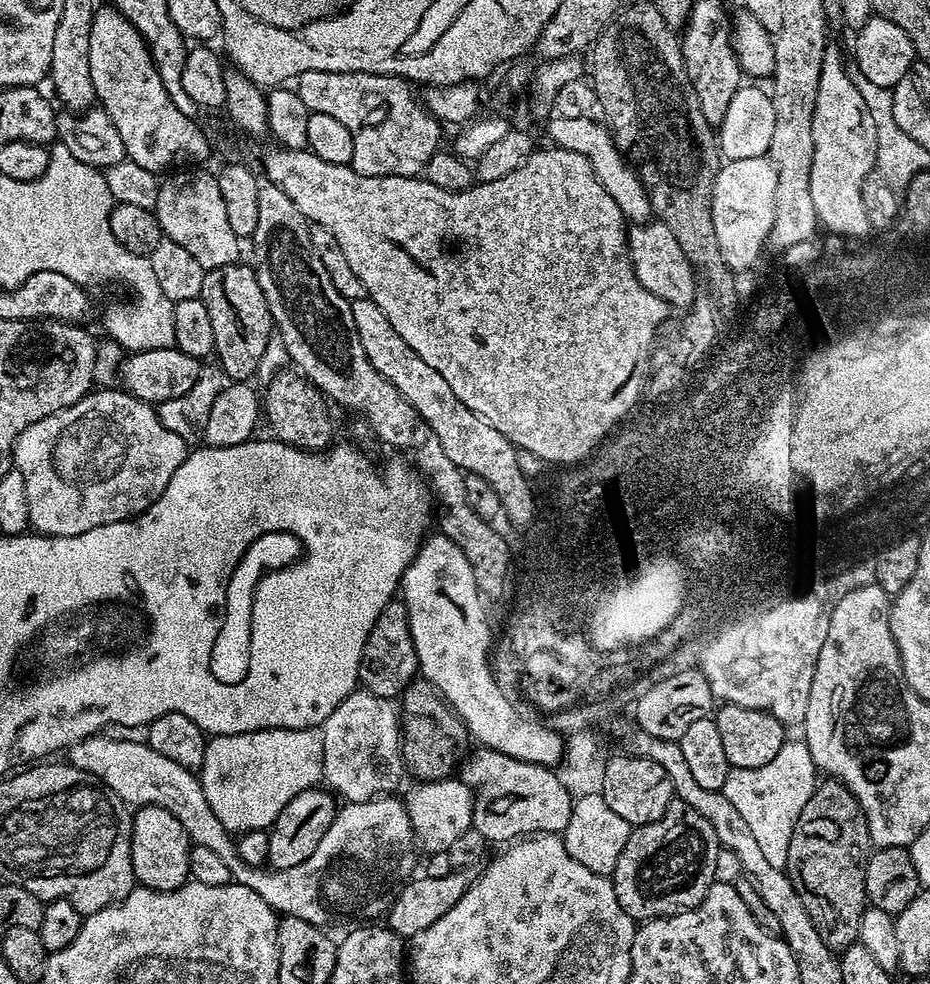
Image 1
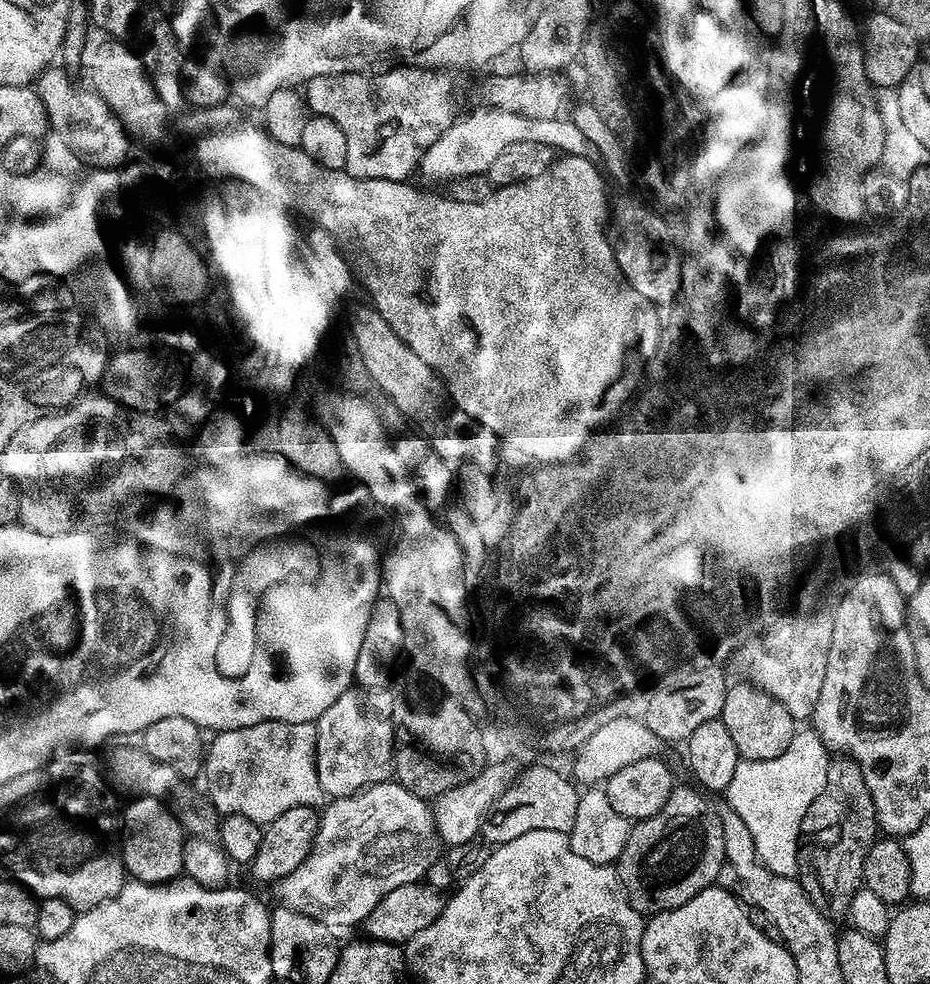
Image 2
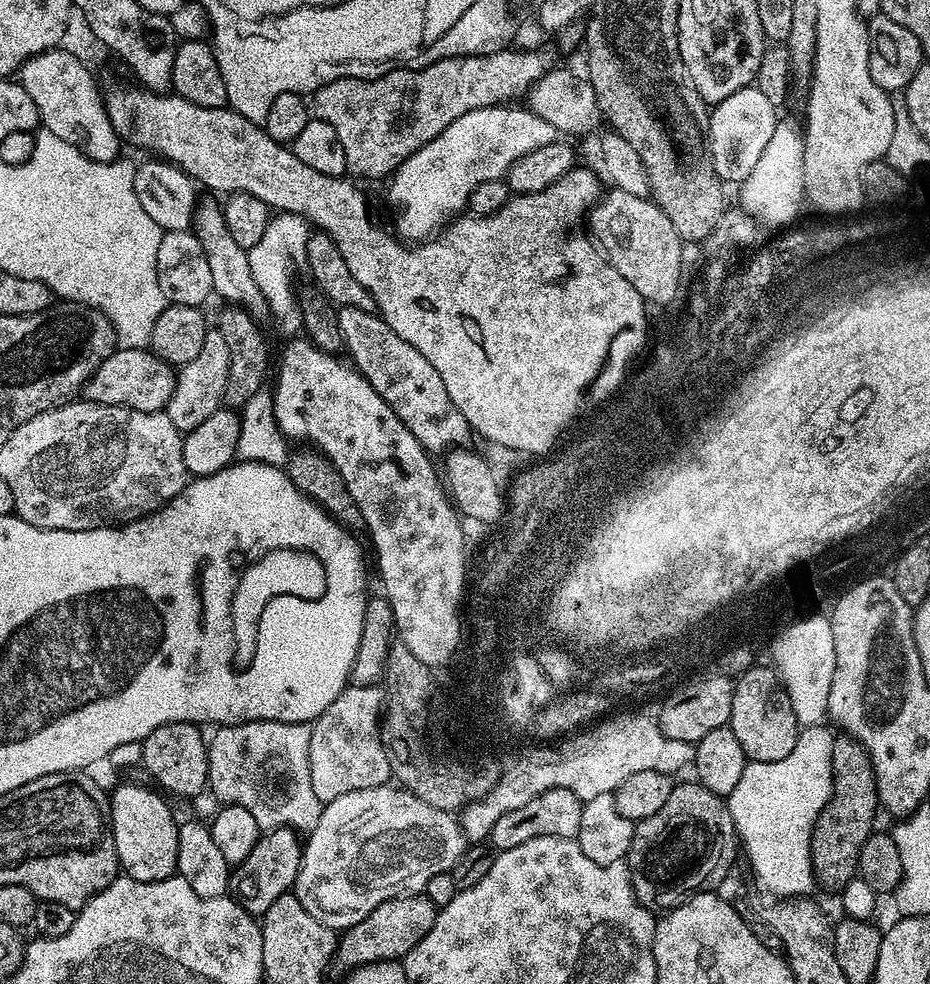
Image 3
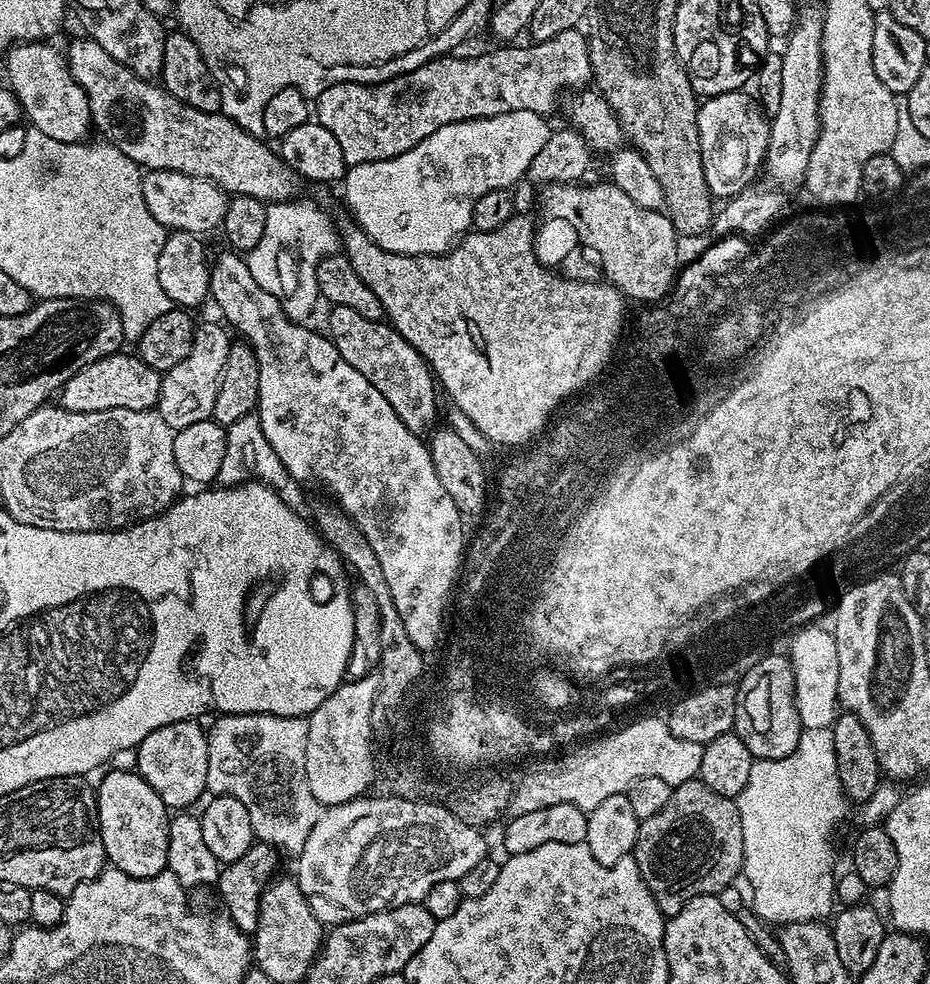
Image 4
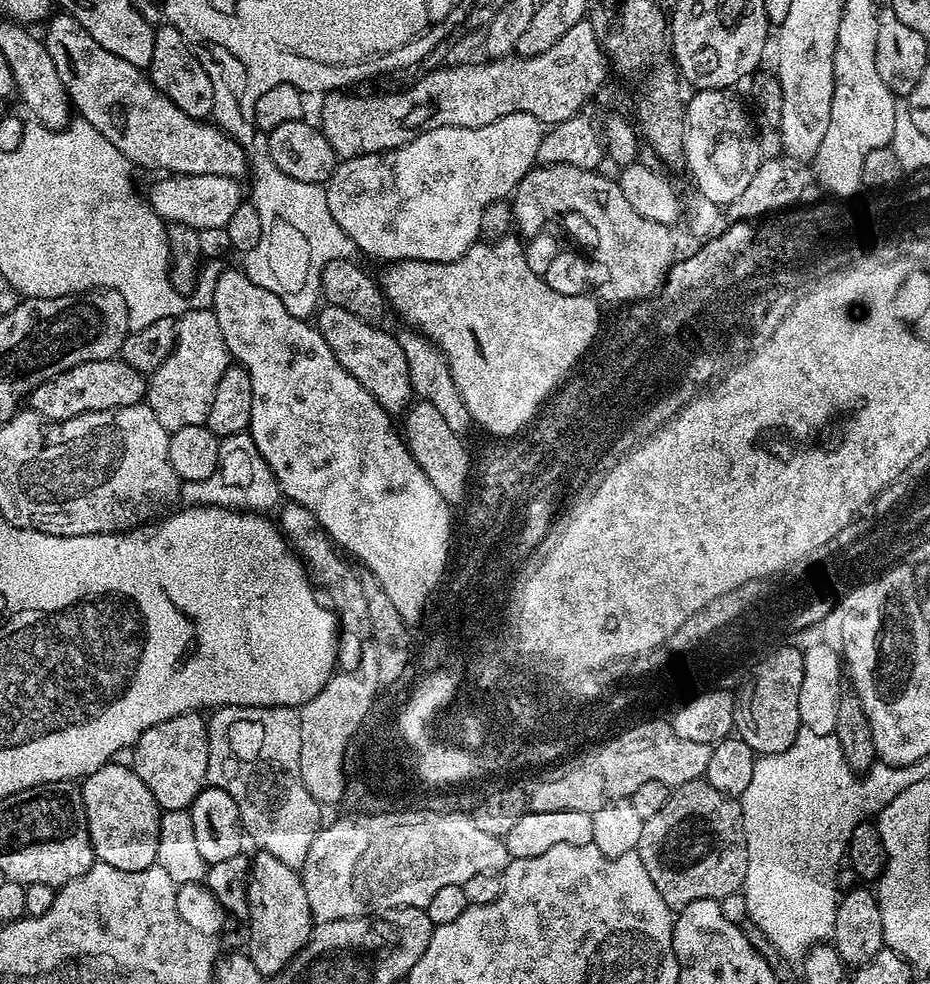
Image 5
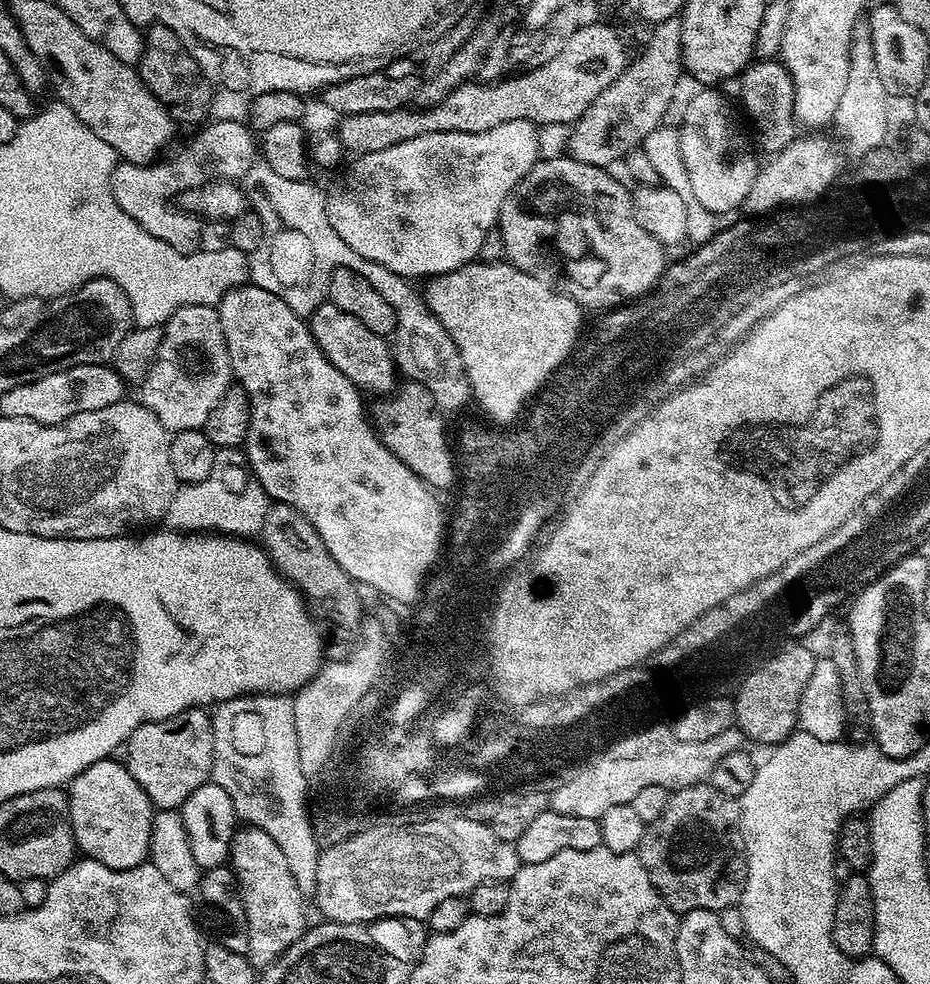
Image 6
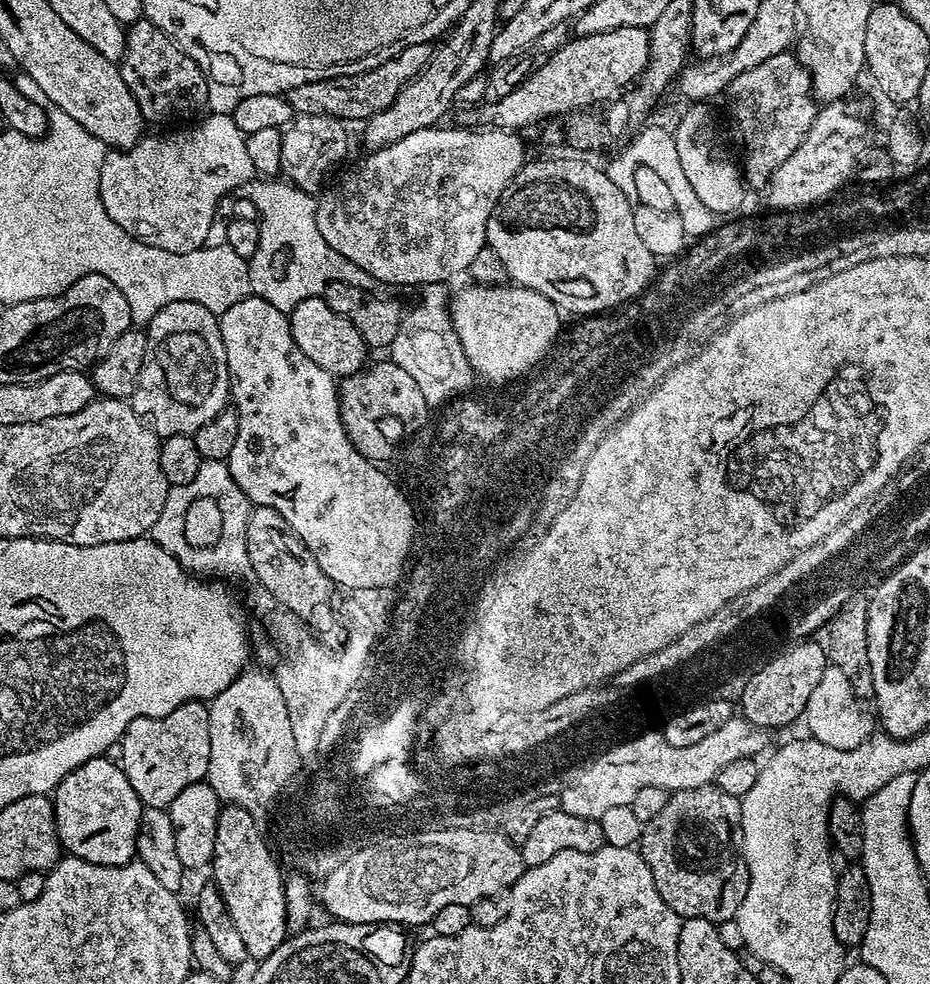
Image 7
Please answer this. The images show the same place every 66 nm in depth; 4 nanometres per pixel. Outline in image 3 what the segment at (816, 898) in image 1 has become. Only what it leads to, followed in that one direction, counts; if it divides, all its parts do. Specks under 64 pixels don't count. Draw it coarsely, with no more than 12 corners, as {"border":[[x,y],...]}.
{"border":[[853,736],[830,750],[832,796],[812,831],[817,885],[841,890],[878,813]]}

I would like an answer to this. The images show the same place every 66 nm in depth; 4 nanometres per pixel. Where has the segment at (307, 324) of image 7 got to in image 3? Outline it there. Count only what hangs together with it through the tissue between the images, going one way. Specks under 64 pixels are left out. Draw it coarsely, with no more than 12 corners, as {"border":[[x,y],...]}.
{"border":[[340,308],[343,351],[425,452],[473,439],[438,370],[379,314]]}

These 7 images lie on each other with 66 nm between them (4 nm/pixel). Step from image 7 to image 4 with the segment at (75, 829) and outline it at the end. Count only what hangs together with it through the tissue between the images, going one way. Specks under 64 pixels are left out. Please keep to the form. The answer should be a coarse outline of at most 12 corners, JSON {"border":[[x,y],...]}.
{"border":[[135,770],[94,788],[107,863],[168,867],[170,810]]}

